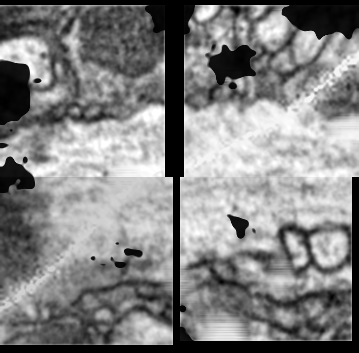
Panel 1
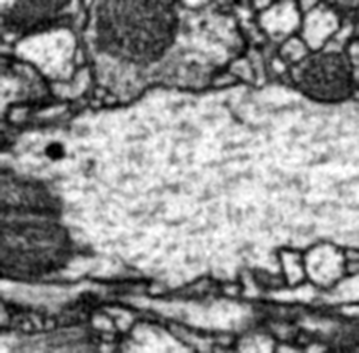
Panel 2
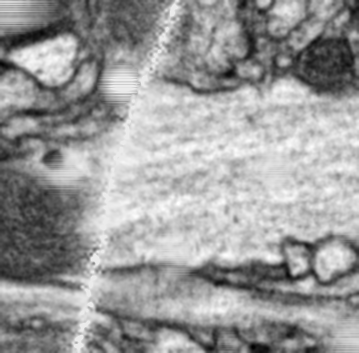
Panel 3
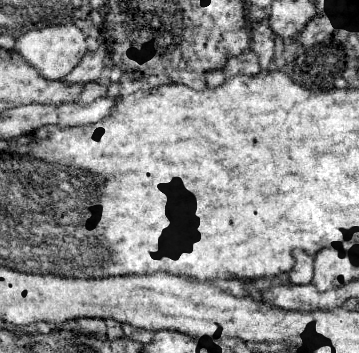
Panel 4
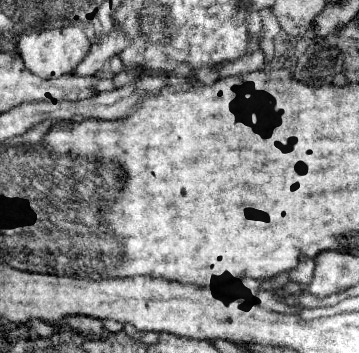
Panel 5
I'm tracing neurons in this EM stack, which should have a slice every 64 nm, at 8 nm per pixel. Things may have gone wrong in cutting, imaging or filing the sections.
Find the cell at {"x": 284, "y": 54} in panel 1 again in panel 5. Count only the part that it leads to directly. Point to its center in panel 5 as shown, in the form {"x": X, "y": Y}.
{"x": 338, "y": 14}

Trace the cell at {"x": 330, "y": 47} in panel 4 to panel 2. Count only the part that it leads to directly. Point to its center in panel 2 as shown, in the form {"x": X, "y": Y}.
{"x": 323, "y": 76}

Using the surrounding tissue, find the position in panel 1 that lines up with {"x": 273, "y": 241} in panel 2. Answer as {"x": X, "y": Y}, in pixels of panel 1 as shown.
{"x": 277, "y": 224}

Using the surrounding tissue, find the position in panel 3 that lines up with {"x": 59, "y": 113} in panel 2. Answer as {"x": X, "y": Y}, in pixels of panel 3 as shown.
{"x": 57, "y": 120}

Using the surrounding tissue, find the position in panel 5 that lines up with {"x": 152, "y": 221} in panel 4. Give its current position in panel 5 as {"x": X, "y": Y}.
{"x": 152, "y": 221}

